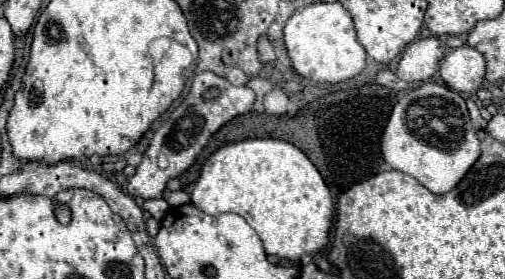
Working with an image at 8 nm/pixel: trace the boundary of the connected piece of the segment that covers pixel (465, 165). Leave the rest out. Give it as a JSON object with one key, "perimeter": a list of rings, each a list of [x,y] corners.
{"perimeter":[[[422,84],[410,92],[406,92],[396,104],[382,134],[382,156],[384,160],[404,174],[414,176],[422,186],[426,186],[434,194],[450,192],[470,170],[470,166],[480,156],[480,140],[476,138],[476,130],[470,122],[468,108],[464,98],[448,86],[442,84]]]}

